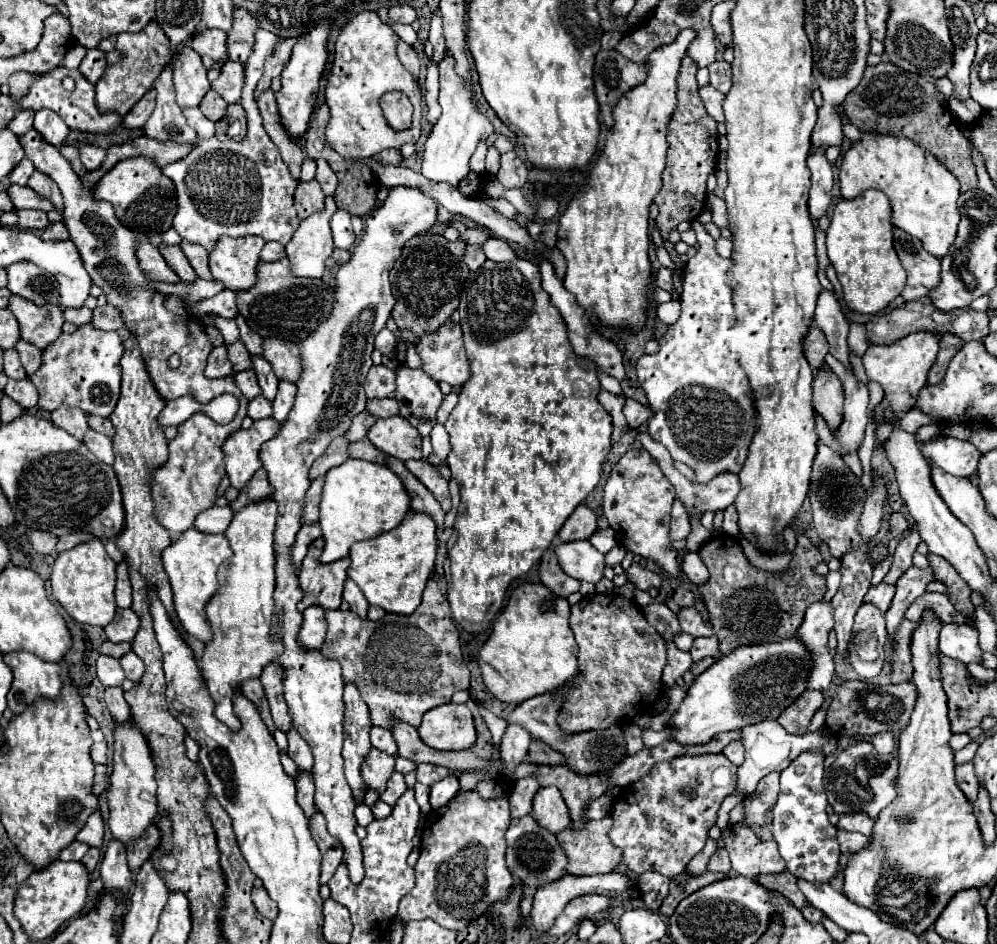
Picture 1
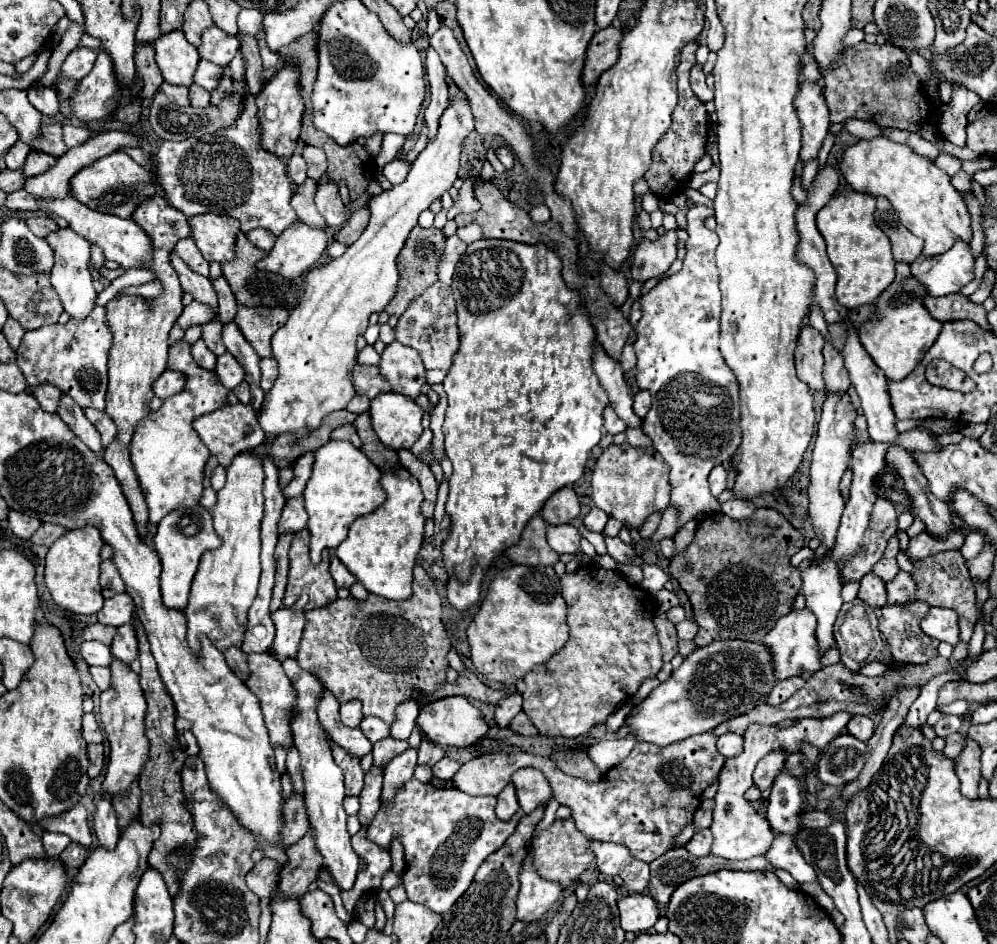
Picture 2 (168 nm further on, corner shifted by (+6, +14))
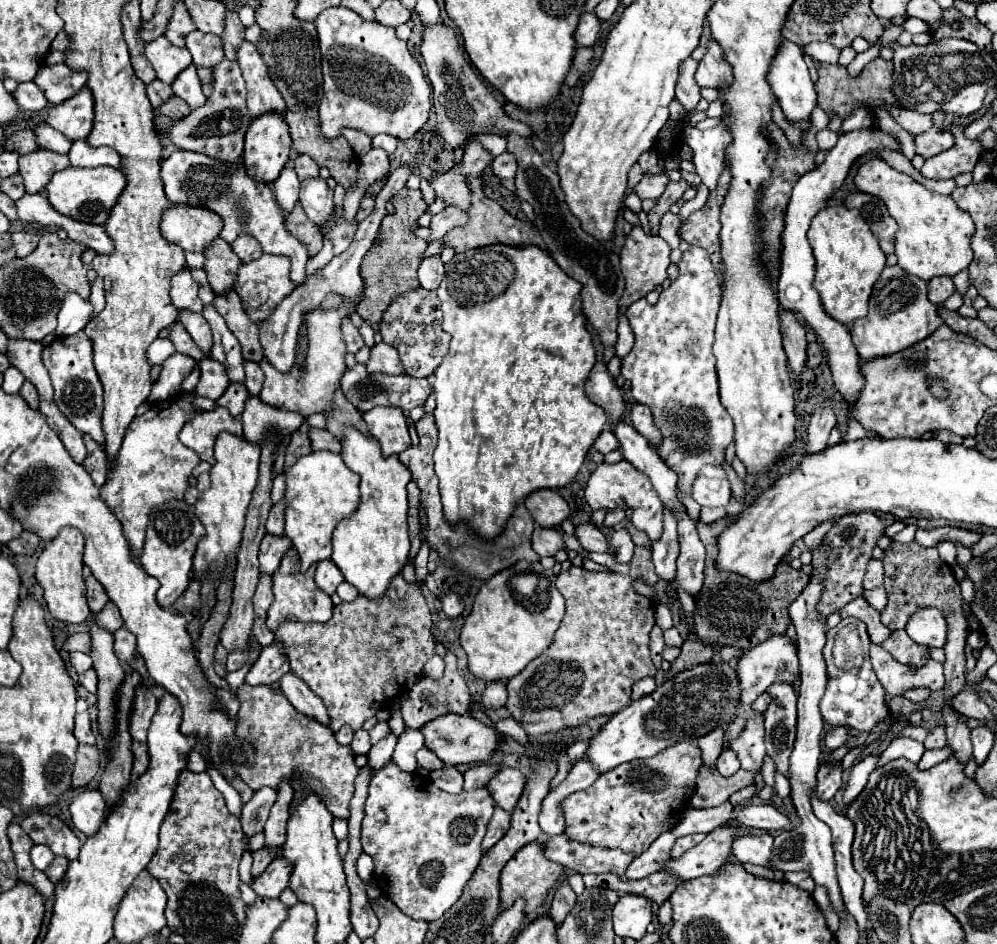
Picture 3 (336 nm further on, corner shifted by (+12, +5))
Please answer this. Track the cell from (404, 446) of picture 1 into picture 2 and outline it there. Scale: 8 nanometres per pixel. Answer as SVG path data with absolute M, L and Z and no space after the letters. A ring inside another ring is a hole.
M396 392L378 394L370 402L370 418L380 442L392 450L412 448L422 434L422 408Z

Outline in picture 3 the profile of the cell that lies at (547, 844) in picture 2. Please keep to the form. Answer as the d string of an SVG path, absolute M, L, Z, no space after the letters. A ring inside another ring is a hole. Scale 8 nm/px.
M532 841L528 845L524 845L502 869L500 875L500 899L502 899L502 907L510 907L518 897L526 899L526 913L532 915L546 899L548 891L558 883L558 879L564 875L562 865L546 859L546 855L542 855L542 843L540 841Z

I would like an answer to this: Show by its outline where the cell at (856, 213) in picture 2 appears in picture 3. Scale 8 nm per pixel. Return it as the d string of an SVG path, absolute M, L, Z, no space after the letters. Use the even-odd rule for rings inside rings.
M844 205L818 211L808 229L808 241L816 259L814 287L820 291L826 313L844 325L864 317L868 313L868 299L874 283L886 265L886 255L878 247L878 239L872 235L860 211L846 209Z

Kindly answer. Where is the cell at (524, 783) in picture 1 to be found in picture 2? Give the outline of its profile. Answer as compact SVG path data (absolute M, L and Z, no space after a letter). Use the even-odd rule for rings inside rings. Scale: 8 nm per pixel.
M508 784L500 794L498 794L498 804L496 804L496 816L504 822L512 820L512 816L518 812L518 800L516 800L516 790Z

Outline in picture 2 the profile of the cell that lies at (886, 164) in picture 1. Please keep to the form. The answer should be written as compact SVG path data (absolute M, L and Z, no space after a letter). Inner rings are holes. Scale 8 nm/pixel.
M884 136L872 140L860 140L844 152L840 170L846 182L856 192L872 196L886 196L892 208L898 212L902 224L918 238L924 240L922 254L932 258L940 256L954 246L956 240L972 240L972 218L960 196L952 186L950 176L944 174L928 158L920 158L906 144L896 144Z

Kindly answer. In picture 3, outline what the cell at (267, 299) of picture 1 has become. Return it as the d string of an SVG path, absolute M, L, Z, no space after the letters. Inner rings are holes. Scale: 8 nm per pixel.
M214 239L208 245L204 271L208 275L210 287L216 295L226 295L226 291L234 289L234 283L238 279L238 267L242 267L242 261L238 255L234 255L232 245L224 239Z

